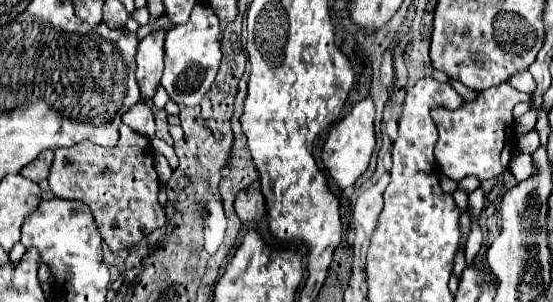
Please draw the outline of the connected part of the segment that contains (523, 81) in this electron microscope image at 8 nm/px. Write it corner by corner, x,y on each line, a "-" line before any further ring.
521,72
519,76
511,76
509,82
511,82
511,86
515,86
515,88
527,92
527,94
531,94
535,90
535,82
533,82
529,72

